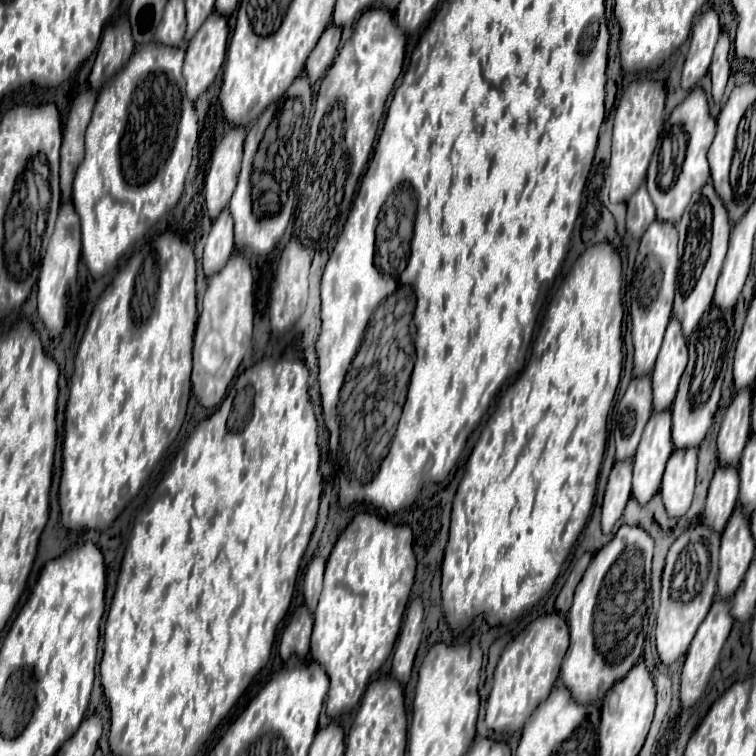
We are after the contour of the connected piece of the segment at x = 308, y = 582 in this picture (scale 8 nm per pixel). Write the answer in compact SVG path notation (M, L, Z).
M314 556L310 560L310 564L306 566L304 574L302 574L302 594L306 600L306 606L314 612L316 604L318 604L318 596L322 590L322 574L324 574L324 564L326 560L322 556Z

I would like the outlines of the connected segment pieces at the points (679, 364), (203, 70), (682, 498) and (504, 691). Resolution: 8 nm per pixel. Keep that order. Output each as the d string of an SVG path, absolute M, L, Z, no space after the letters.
M672 316L664 332L664 342L656 358L656 366L652 370L652 392L656 412L670 408L670 404L674 402L678 380L686 368L686 362L688 362L686 338L682 336L680 322Z
M212 12L196 32L196 38L186 46L182 74L190 100L196 100L214 82L226 56L226 42L228 22L222 14Z
M696 448L692 450L674 450L668 458L664 478L660 484L662 502L670 516L682 516L694 494L696 482Z
M546 614L532 620L500 654L494 670L494 686L486 704L486 726L496 732L520 734L532 710L550 694L564 652L568 648L568 624L560 614Z

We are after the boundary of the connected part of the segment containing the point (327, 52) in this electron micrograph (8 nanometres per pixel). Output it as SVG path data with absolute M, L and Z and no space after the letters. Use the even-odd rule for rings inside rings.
M328 24L324 34L320 36L320 42L308 56L304 72L312 84L318 82L324 76L324 72L332 66L334 56L338 52L338 44L340 44L340 34L342 34L342 30L336 24Z

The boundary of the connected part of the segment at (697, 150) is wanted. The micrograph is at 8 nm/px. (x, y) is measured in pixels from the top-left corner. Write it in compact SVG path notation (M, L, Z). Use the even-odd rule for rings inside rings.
M694 88L682 104L678 104L674 108L674 112L670 114L668 122L670 126L682 126L688 134L688 142L686 142L686 158L682 162L682 168L680 168L680 174L676 176L674 180L674 186L668 188L668 190L662 190L660 184L658 184L658 170L648 170L648 192L652 196L652 202L656 206L656 218L658 220L668 220L668 222L678 222L682 212L686 210L692 194L696 190L700 190L708 180L710 180L710 168L708 168L708 160L706 160L706 154L708 154L708 148L714 140L714 134L716 134L716 120L710 116L710 110L708 110L708 102L706 102L706 96L704 96L704 90L702 88Z

